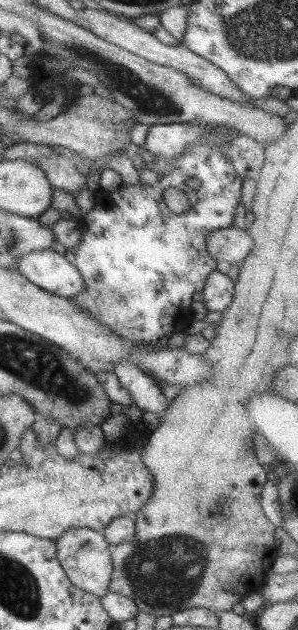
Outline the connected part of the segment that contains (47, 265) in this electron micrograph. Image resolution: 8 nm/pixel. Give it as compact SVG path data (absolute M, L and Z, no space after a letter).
M54 250L29 252L17 260L17 268L27 280L51 294L71 299L83 292L83 275Z

